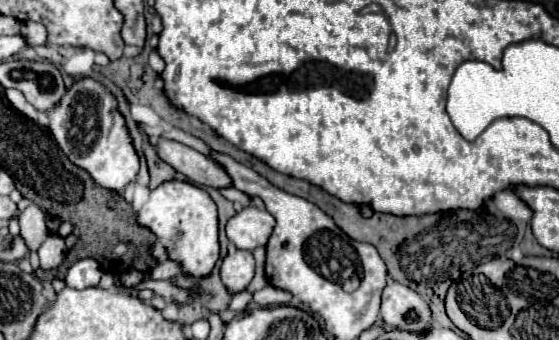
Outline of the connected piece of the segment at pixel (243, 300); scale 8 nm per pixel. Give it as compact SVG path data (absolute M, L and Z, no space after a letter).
M247 290L242 291L240 293L231 293L229 309L236 312L242 312L246 309L251 299L252 294Z

